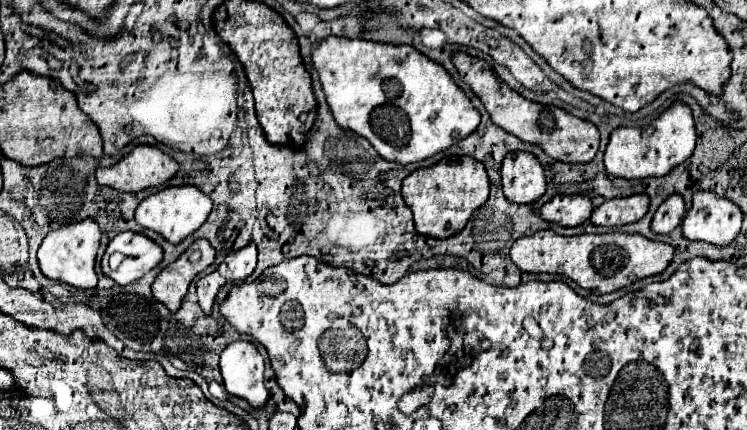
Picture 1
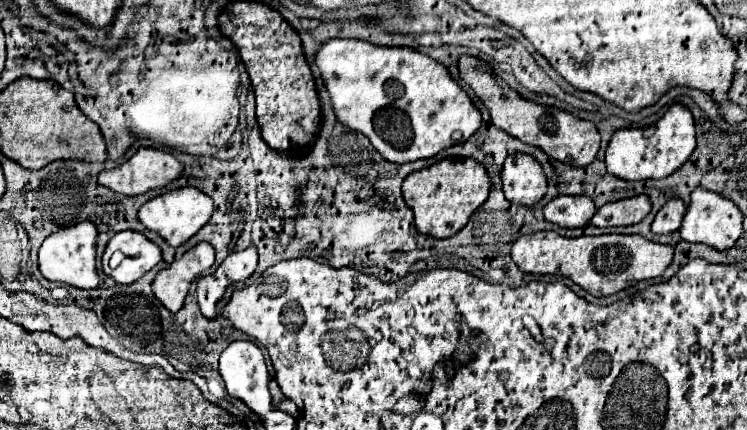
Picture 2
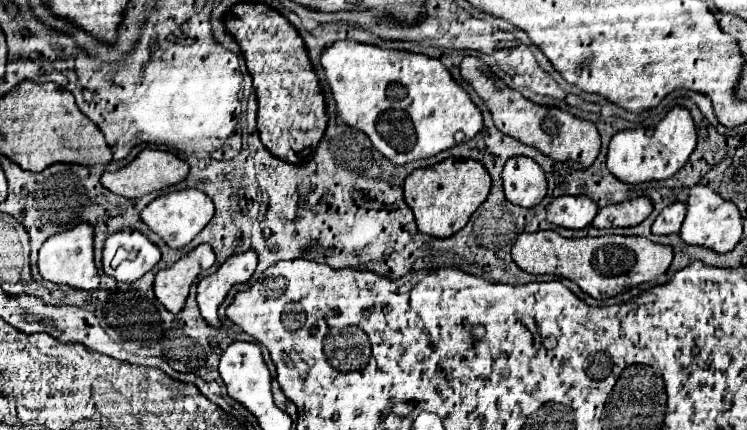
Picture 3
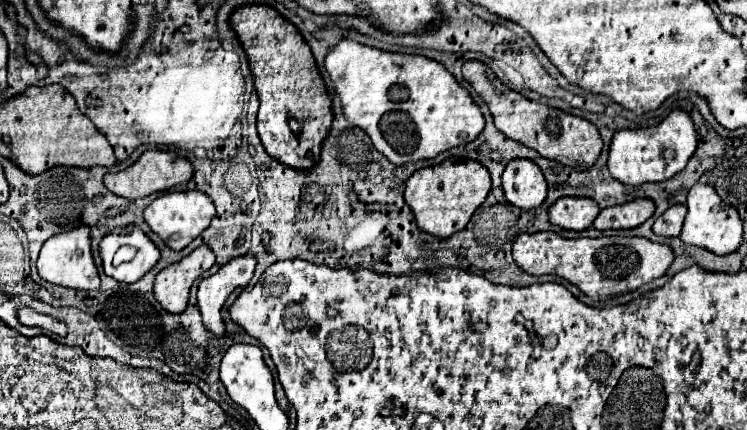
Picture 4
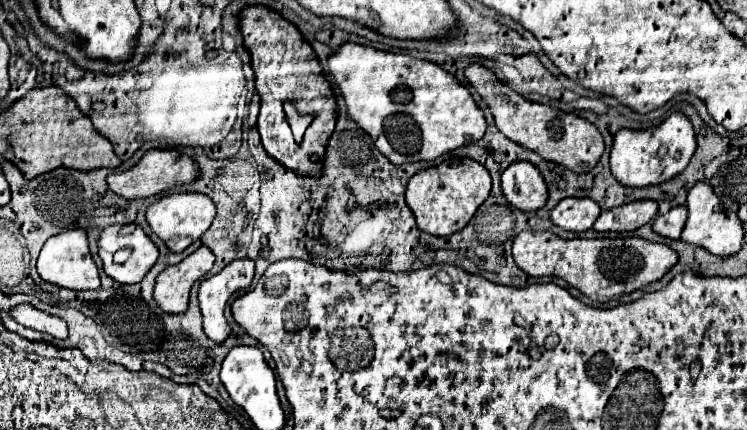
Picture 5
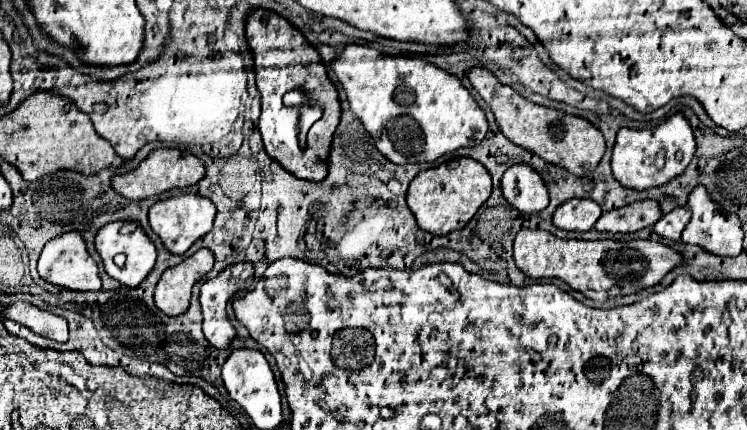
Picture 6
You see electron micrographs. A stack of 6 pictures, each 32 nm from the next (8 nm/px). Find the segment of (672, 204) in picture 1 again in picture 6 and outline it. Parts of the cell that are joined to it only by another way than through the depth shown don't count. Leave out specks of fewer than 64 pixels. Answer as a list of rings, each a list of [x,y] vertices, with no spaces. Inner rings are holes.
[[[674,208],[670,214],[664,214],[654,230],[656,234],[660,234],[662,238],[668,238],[668,240],[674,240],[674,242],[680,242],[680,236],[682,236],[682,230],[686,228],[686,224],[690,222],[690,210],[688,208]]]

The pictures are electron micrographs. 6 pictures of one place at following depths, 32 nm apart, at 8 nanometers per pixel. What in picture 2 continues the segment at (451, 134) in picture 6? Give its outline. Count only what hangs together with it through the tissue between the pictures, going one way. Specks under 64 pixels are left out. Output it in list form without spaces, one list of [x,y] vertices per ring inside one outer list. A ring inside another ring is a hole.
[[[328,40],[316,54],[316,64],[330,92],[338,120],[370,138],[372,146],[394,164],[432,158],[462,140],[468,140],[482,124],[480,110],[468,94],[452,80],[446,66],[412,48],[382,48],[364,40]]]

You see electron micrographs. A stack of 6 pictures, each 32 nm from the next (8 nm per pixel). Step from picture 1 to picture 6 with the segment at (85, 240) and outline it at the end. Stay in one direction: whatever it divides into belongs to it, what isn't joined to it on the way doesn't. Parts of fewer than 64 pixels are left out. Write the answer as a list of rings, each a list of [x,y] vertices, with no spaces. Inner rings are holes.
[[[68,232],[64,236],[58,236],[56,240],[50,240],[38,260],[38,274],[56,286],[68,288],[68,290],[78,290],[78,292],[88,292],[88,290],[100,290],[102,282],[98,276],[98,266],[86,252],[86,244],[80,234]]]

